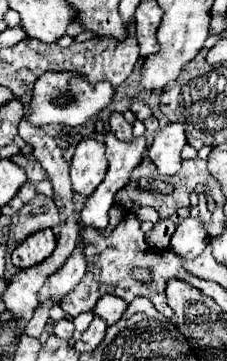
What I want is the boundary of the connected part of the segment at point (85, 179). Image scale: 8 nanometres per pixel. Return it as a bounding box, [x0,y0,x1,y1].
[70,138,108,196]

